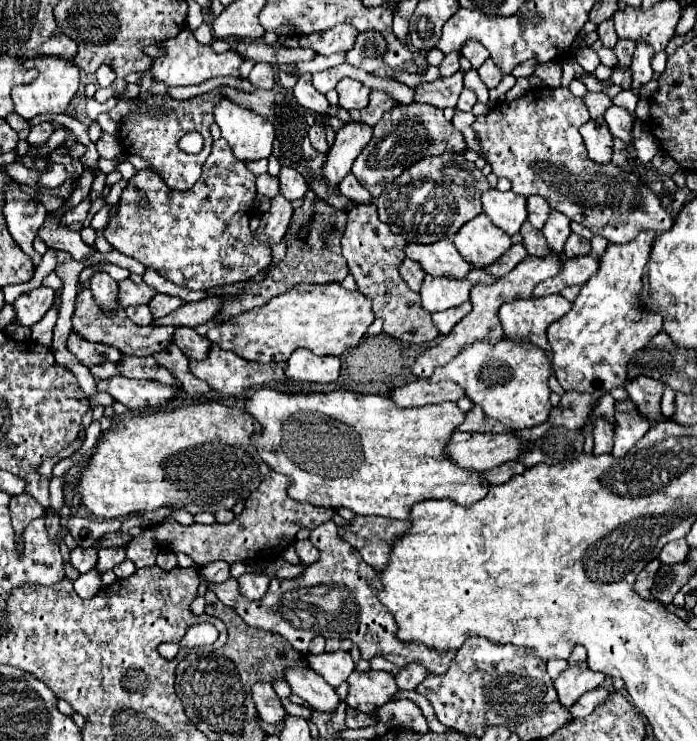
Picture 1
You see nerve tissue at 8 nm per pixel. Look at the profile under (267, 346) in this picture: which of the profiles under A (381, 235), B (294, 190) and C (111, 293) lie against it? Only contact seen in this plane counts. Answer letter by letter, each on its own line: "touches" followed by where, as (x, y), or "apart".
A: touches (369, 301)
B: apart
C: apart

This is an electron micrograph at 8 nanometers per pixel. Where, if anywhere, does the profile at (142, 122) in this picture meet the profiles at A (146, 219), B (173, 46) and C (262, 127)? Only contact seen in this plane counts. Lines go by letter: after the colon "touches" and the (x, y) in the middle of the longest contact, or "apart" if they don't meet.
A: touches (195, 181)
B: touches (159, 80)
C: touches (214, 107)

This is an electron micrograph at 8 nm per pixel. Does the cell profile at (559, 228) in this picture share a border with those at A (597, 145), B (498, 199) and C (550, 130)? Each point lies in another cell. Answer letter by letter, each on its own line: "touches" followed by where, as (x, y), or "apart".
A: apart
B: apart
C: touches (562, 213)

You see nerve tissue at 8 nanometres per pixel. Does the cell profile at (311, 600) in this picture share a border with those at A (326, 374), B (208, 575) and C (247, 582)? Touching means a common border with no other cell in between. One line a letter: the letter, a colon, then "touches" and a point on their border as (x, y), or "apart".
A: apart
B: touches (220, 582)
C: touches (246, 596)

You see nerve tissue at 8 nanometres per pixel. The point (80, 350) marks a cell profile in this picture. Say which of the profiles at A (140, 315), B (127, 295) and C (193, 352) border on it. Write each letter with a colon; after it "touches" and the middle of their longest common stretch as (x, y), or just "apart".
A: apart
B: apart
C: apart

